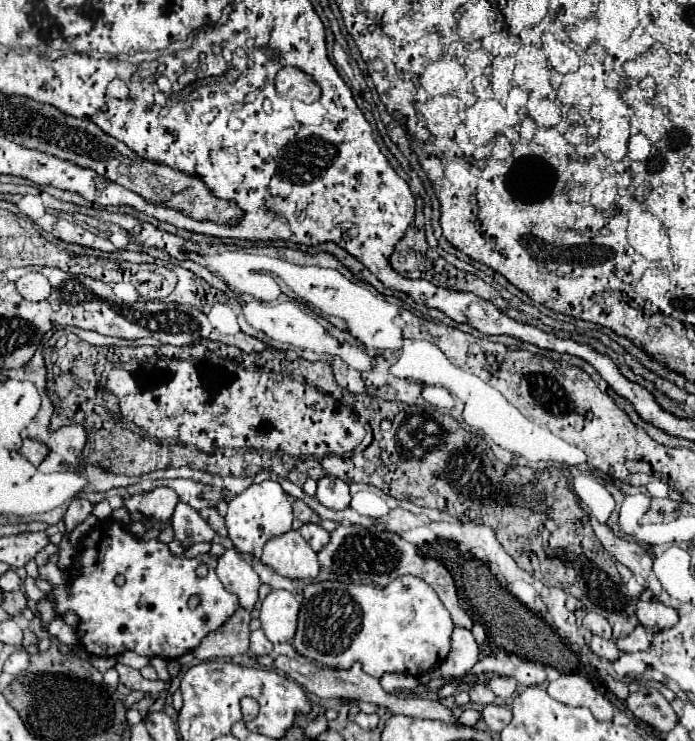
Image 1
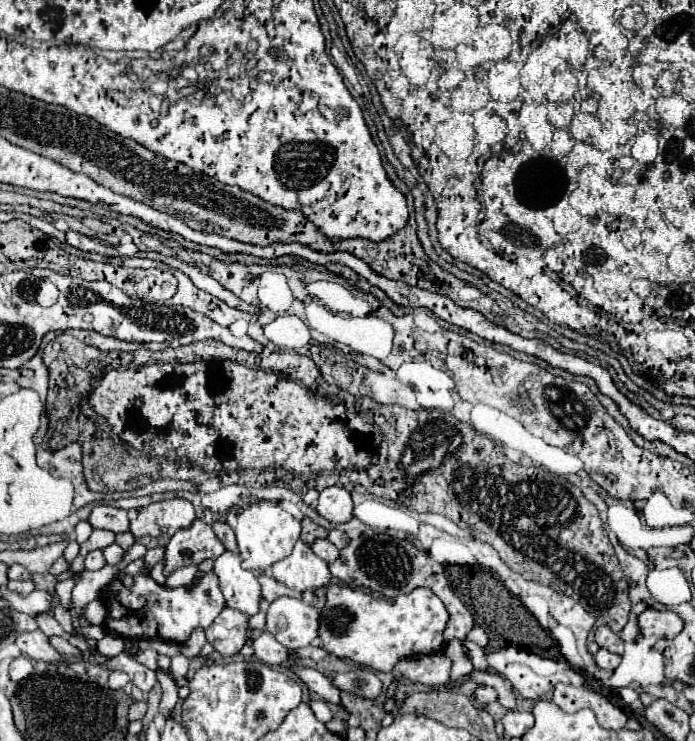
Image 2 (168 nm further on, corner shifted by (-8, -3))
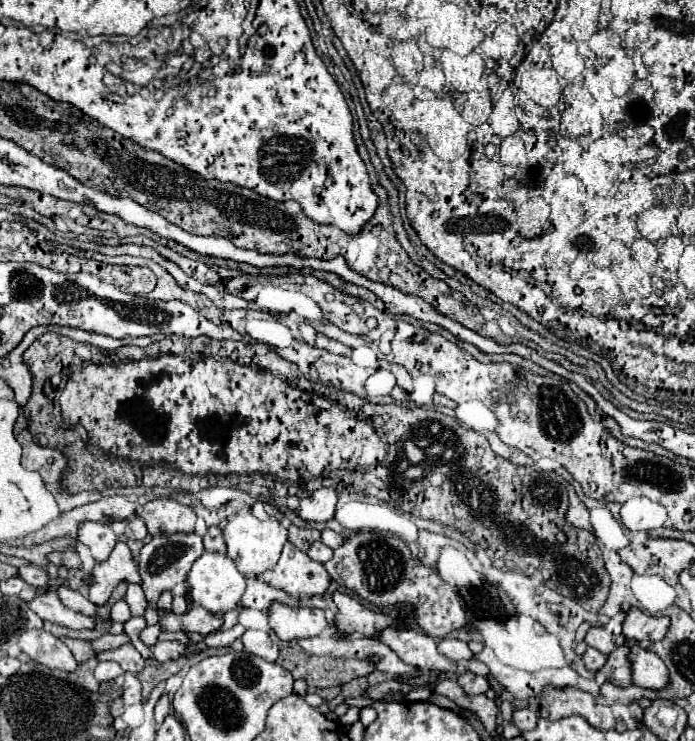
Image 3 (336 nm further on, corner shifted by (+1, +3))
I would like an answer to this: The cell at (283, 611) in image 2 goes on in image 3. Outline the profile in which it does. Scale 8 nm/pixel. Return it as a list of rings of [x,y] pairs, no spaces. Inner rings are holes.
[[[273,602],[269,606],[269,626],[279,640],[303,640],[313,638],[323,632],[329,622],[325,620],[323,610],[287,606],[283,602]]]

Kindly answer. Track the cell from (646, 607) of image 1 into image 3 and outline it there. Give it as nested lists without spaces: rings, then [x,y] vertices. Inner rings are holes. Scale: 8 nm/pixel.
[[[637,608],[629,610],[623,622],[623,636],[627,640],[657,642],[665,636],[669,628],[669,616],[665,614],[645,614]]]

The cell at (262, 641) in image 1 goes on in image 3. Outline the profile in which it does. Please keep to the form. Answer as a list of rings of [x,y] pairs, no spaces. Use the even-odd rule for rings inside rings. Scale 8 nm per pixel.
[[[247,630],[243,636],[243,646],[245,646],[245,652],[249,654],[255,654],[267,662],[275,662],[277,656],[279,656],[279,648],[277,648],[277,642],[271,638],[271,634],[263,632],[263,630]]]

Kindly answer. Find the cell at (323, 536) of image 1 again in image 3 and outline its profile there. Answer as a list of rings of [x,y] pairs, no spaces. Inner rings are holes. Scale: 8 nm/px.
[[[317,540],[317,542],[313,542],[311,544],[311,548],[309,548],[309,552],[307,552],[315,562],[327,562],[331,556],[333,556],[333,550],[329,548],[329,546],[325,546],[321,540]]]

